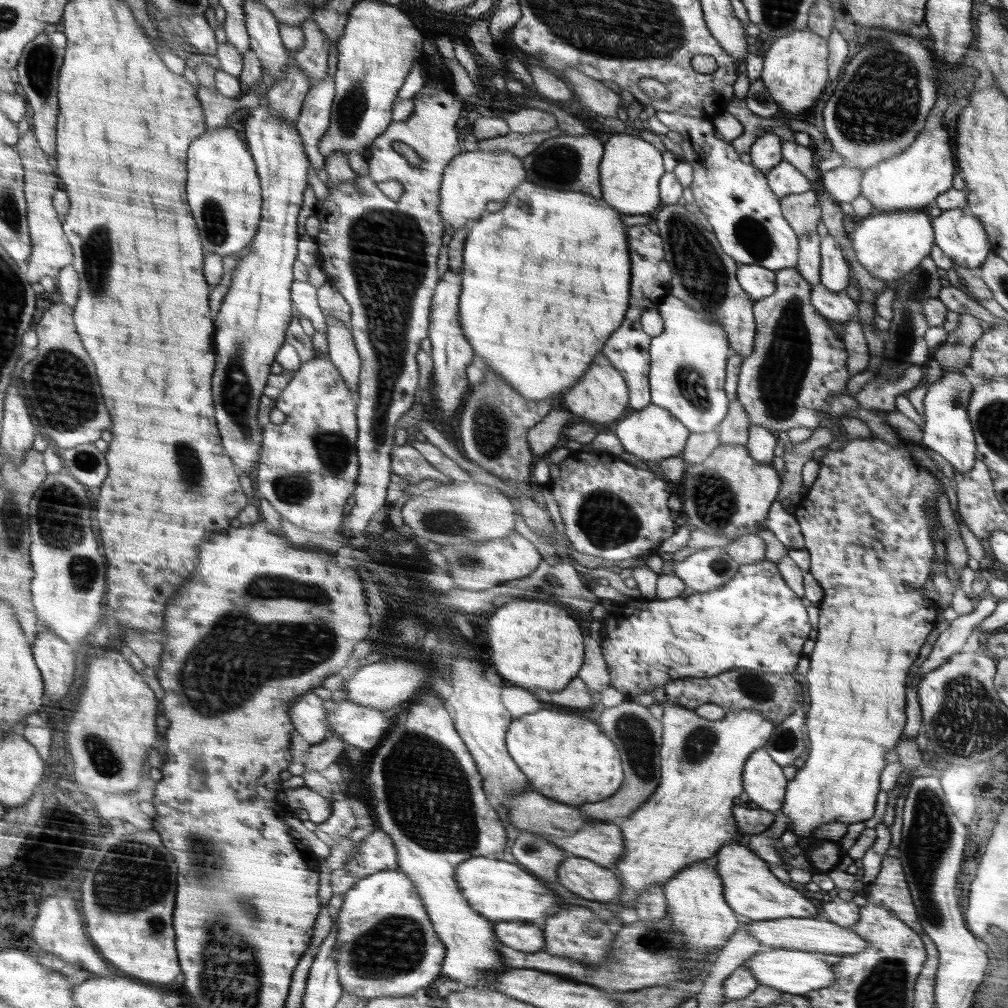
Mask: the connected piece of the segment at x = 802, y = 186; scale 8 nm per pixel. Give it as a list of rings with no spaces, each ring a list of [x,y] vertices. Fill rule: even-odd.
[[[782,160],[776,167],[773,167],[766,176],[771,191],[779,199],[788,195],[800,195],[814,190],[814,185],[810,180],[799,173],[795,167],[786,163],[786,160]]]

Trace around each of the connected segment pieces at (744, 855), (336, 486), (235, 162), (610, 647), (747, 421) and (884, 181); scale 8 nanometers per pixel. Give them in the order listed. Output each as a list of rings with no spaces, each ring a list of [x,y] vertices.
[[[730,843],[722,847],[718,852],[718,861],[715,869],[723,879],[723,888],[726,890],[726,900],[737,914],[745,916],[752,921],[786,919],[790,916],[794,918],[810,918],[816,914],[814,904],[810,902],[806,895],[796,892],[794,888],[782,884],[768,868],[767,861],[758,857],[749,847],[738,843]]]
[[[317,354],[312,360],[299,366],[275,401],[275,407],[284,412],[286,420],[282,424],[269,423],[263,427],[256,490],[260,498],[266,499],[282,518],[294,526],[316,534],[340,532],[341,522],[345,517],[344,504],[358,486],[359,478],[359,458],[356,458],[356,436],[359,436],[359,428],[356,428],[354,394],[346,386],[329,355]]]
[[[232,127],[205,131],[188,150],[188,204],[204,236],[204,252],[228,256],[252,243],[260,222],[260,180],[250,152]]]
[[[763,558],[756,564],[740,564],[739,572],[735,578],[724,586],[711,590],[710,592],[695,592],[688,595],[687,598],[677,596],[668,600],[651,599],[643,600],[641,602],[628,602],[623,608],[619,610],[608,611],[607,615],[601,620],[604,626],[604,644],[601,646],[601,653],[608,665],[608,672],[610,677],[610,686],[622,692],[627,699],[636,698],[640,694],[649,692],[650,687],[666,687],[668,682],[678,680],[678,678],[692,677],[692,678],[706,678],[709,676],[716,676],[721,672],[730,671],[735,668],[751,668],[758,669],[760,672],[767,672],[768,674],[786,674],[788,672],[794,673],[796,664],[800,660],[802,654],[802,646],[808,640],[810,630],[810,622],[806,616],[806,606],[804,606],[804,599],[798,598],[795,591],[786,583],[779,571],[778,564]]]
[[[734,399],[726,419],[718,426],[719,444],[741,444],[745,446],[750,438],[752,420],[745,408]]]
[[[944,127],[924,132],[912,145],[892,157],[882,160],[880,165],[864,171],[860,181],[861,194],[872,203],[875,212],[920,211],[933,204],[940,190],[952,188],[952,176],[956,170],[954,162],[954,140],[950,142]]]

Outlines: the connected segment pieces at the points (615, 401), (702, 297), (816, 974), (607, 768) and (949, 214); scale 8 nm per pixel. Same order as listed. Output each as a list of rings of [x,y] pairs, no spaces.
[[[602,354],[600,360],[596,360],[596,364],[592,364],[592,372],[588,372],[588,376],[584,376],[584,380],[580,380],[580,384],[576,384],[576,388],[572,388],[572,392],[568,392],[568,396],[564,396],[564,406],[574,415],[594,422],[612,422],[616,418],[622,418],[624,410],[628,408],[628,389],[627,381],[624,380],[622,373],[611,364],[611,361]]]
[[[665,205],[656,216],[656,224],[660,236],[664,236],[668,260],[672,260],[672,268],[676,268],[676,276],[672,276],[672,294],[680,300],[686,300],[701,316],[715,320],[727,332],[734,354],[744,357],[752,355],[754,334],[757,334],[758,328],[754,328],[751,296],[739,285],[740,263],[723,251],[714,234],[702,228],[702,224],[698,224],[698,220],[686,212],[684,206]]]
[[[771,949],[769,952],[758,952],[744,962],[759,984],[777,988],[782,993],[806,995],[807,992],[829,987],[835,982],[834,970],[822,962],[818,953],[812,951]]]
[[[544,708],[519,716],[508,727],[506,743],[511,758],[524,768],[528,780],[532,780],[532,788],[564,804],[578,806],[604,800],[620,788],[624,778],[618,750],[610,738],[596,724],[572,714]]]
[[[946,210],[935,218],[935,243],[958,266],[973,269],[986,262],[993,242],[979,217],[967,210]]]

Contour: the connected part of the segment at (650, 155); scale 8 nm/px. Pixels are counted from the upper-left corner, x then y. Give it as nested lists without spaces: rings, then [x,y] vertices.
[[[615,133],[606,142],[606,150],[600,164],[604,203],[624,215],[652,213],[652,210],[660,206],[658,182],[660,182],[660,176],[664,174],[662,154],[652,144],[642,140],[638,135]]]

